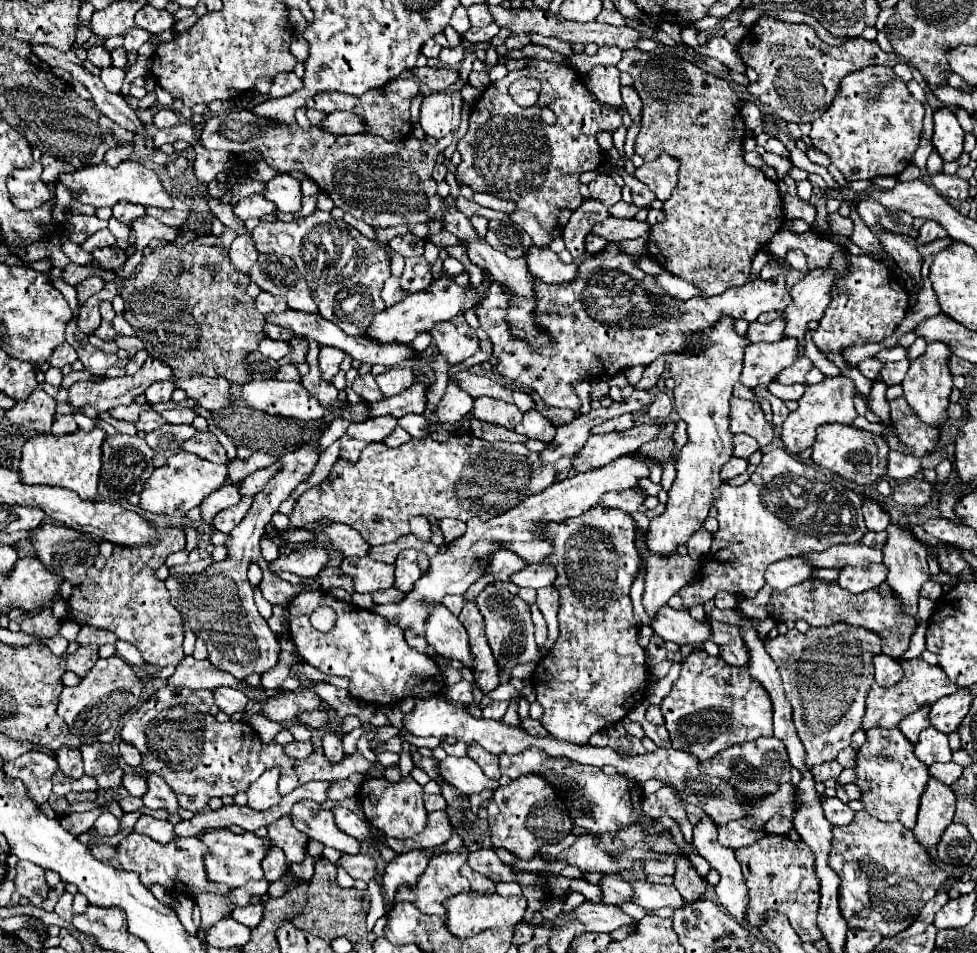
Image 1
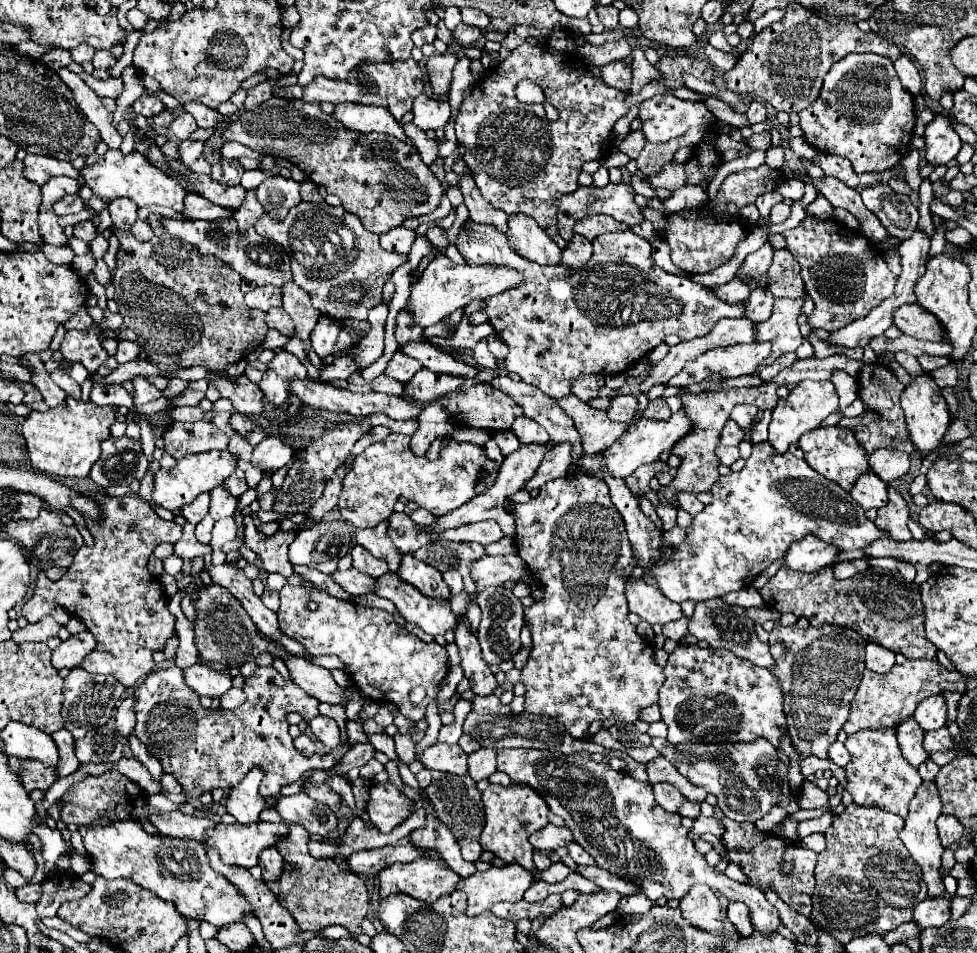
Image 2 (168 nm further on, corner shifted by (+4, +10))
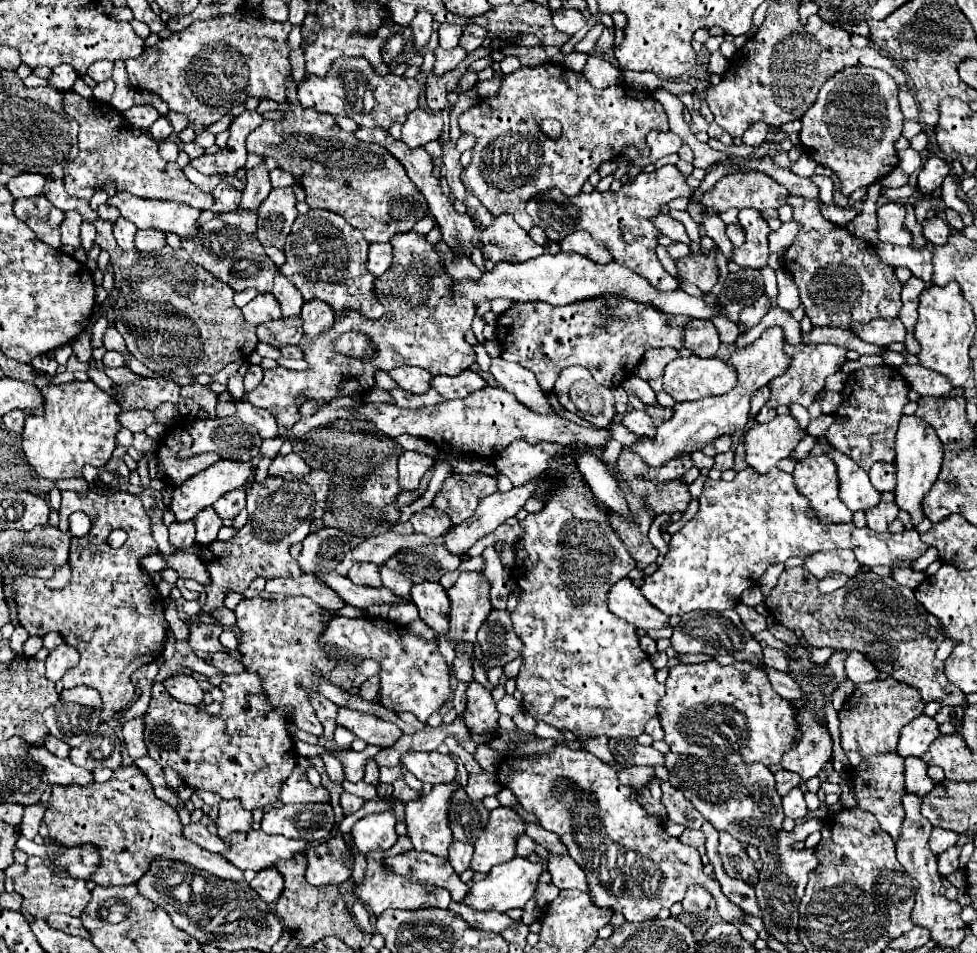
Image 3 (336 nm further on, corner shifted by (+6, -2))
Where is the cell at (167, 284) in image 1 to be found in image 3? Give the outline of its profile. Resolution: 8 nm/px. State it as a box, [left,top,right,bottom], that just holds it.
[92,219,258,377]

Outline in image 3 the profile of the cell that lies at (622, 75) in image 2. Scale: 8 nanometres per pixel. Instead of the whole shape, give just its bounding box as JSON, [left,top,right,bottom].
[582,55,622,89]

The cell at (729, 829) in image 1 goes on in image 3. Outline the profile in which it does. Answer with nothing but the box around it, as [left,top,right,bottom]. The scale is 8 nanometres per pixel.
[678,829,706,847]

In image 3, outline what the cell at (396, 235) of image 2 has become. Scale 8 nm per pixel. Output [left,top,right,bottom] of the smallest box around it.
[366,243,392,277]

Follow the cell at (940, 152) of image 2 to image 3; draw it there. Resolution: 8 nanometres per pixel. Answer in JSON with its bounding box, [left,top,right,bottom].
[918,155,950,195]

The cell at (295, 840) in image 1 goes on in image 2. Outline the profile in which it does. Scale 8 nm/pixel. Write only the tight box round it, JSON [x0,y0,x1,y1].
[278,825,368,935]

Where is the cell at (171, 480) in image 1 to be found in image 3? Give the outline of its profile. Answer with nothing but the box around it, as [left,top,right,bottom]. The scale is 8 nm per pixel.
[170,459,254,521]

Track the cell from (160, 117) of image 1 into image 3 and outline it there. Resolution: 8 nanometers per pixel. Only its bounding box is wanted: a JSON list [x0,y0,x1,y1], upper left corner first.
[124,105,160,131]

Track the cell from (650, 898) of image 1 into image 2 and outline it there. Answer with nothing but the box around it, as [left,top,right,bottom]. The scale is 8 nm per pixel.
[578,865,640,897]

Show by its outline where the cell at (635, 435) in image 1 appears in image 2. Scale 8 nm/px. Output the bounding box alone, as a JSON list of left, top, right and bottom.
[524,443,572,491]

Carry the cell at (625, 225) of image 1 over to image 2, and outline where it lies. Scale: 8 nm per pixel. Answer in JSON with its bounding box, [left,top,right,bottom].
[574,215,630,239]

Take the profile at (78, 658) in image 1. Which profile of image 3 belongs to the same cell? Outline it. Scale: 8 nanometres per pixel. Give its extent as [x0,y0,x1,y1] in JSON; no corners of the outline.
[46,645,80,681]

